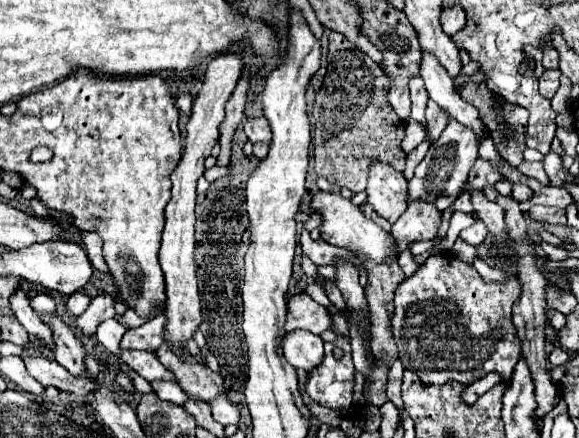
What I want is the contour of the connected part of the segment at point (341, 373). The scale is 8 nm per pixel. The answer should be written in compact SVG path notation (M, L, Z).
M337 334L339 348L345 356L341 360L333 358L333 348L325 350L323 362L319 368L311 370L305 380L307 396L327 408L337 410L341 416L359 416L353 410L353 392L355 392L355 368L351 362L351 342L349 338Z

